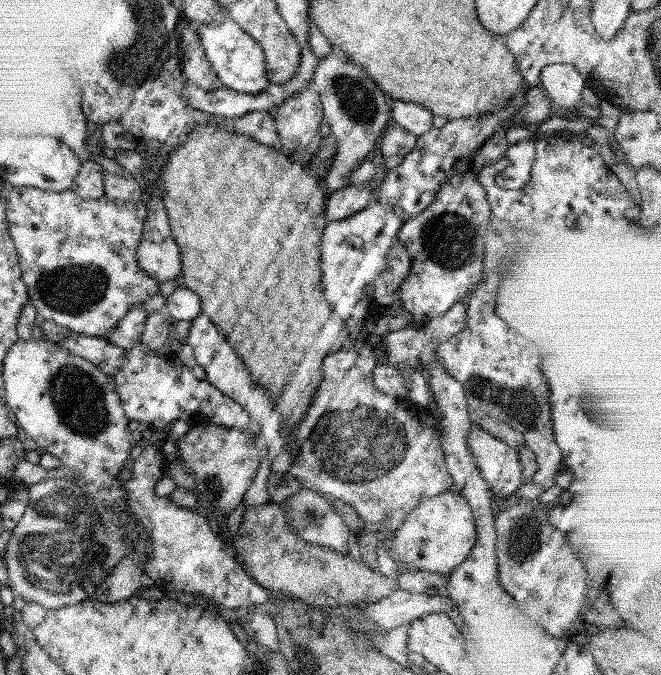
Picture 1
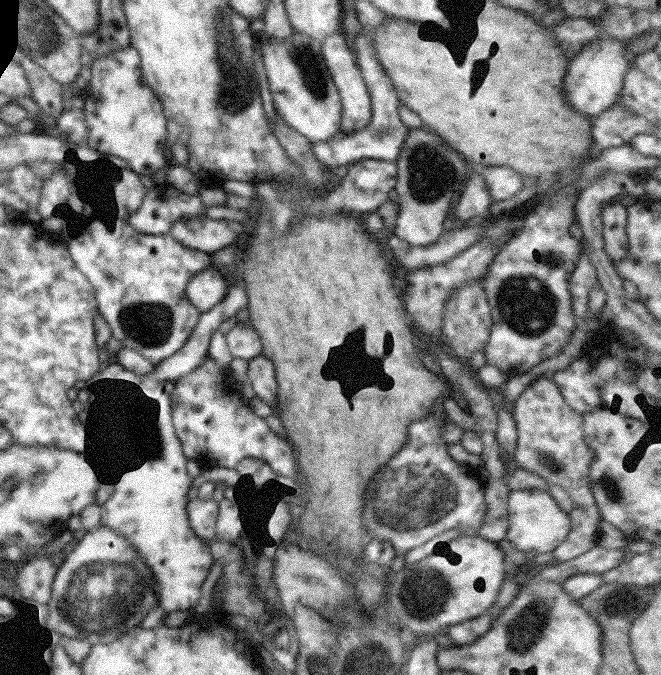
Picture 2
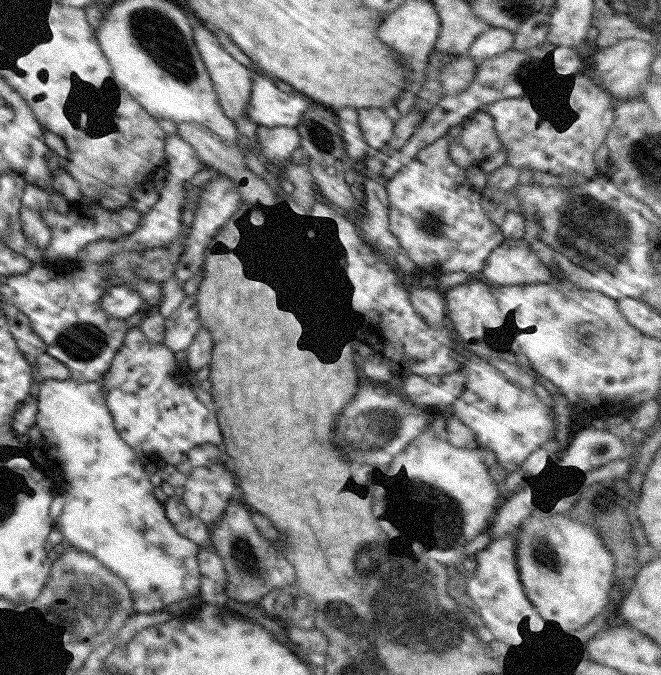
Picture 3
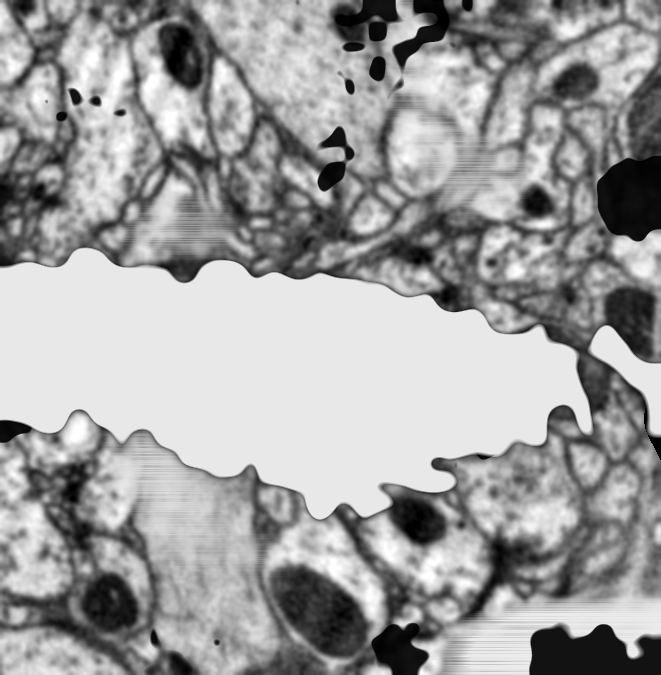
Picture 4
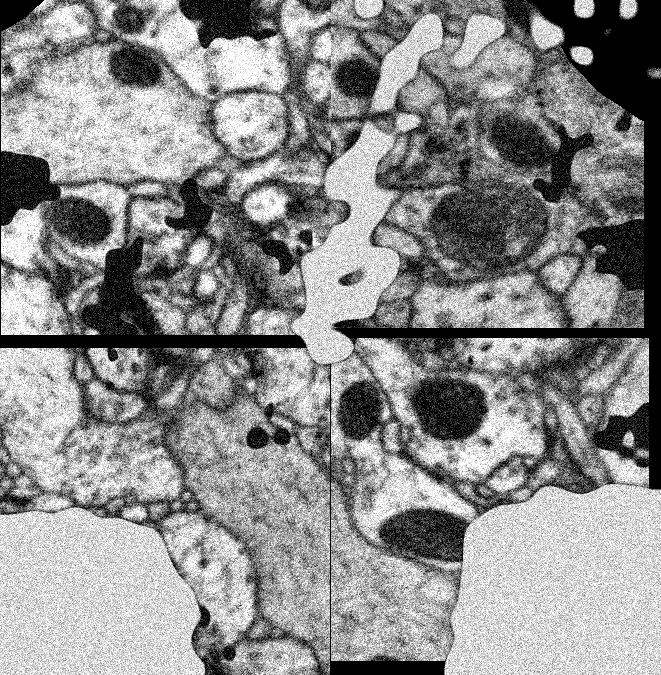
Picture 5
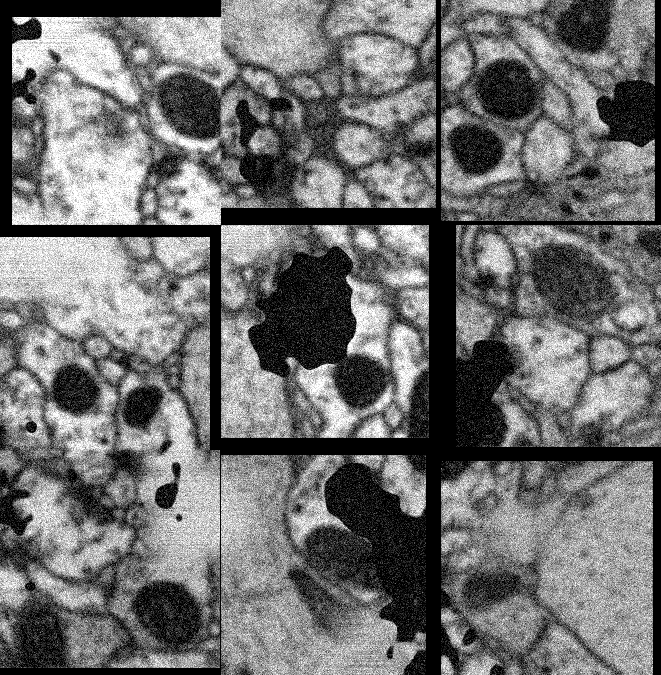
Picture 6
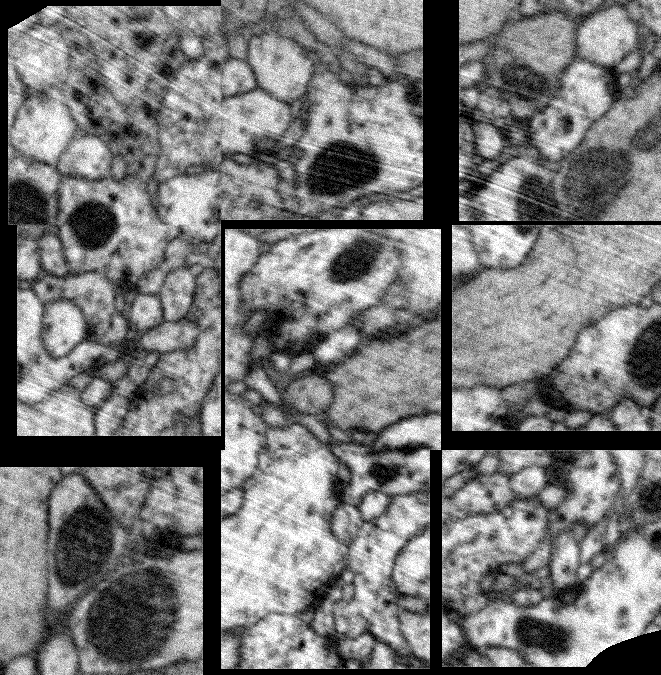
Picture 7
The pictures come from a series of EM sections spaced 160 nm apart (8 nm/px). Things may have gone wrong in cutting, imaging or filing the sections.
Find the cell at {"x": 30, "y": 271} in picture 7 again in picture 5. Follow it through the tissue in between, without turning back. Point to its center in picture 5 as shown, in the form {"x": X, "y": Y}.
{"x": 319, "y": 81}

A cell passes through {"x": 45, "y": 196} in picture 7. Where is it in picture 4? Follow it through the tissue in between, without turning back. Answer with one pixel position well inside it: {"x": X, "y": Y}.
{"x": 532, "y": 198}

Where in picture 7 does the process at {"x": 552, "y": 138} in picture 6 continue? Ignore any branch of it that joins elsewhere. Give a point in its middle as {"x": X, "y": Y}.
{"x": 87, "y": 156}

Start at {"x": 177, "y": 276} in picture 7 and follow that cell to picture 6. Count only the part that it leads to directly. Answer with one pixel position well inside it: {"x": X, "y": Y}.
{"x": 357, "y": 202}

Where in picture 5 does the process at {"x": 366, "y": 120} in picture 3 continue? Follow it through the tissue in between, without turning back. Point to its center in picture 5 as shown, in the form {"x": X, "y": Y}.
{"x": 266, "y": 205}

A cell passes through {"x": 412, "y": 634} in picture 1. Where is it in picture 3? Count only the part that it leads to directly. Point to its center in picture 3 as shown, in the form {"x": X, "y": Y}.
{"x": 494, "y": 590}

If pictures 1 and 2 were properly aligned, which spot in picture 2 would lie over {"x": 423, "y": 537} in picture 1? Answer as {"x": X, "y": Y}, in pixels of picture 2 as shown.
{"x": 450, "y": 590}

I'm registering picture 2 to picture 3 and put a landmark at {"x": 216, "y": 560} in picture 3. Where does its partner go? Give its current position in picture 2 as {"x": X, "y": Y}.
{"x": 225, "y": 572}

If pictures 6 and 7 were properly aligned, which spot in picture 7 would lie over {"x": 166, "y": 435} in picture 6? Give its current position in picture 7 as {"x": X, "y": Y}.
{"x": 429, "y": 441}

